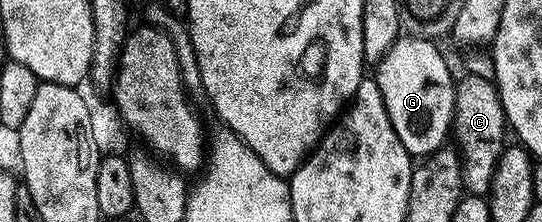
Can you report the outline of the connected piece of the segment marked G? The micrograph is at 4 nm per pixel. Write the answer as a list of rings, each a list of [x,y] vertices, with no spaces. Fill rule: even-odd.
[[[401,35],[398,36],[397,40],[393,42],[393,45],[390,46],[384,54],[382,54],[380,61],[376,62],[375,69],[377,69],[377,74],[375,74],[375,80],[379,91],[383,95],[383,103],[387,107],[387,115],[391,119],[391,127],[395,127],[395,135],[399,135],[399,139],[403,143],[403,147],[410,155],[414,158],[423,157],[419,159],[428,158],[430,155],[437,153],[439,149],[446,144],[447,136],[451,131],[451,124],[453,122],[453,94],[455,92],[455,80],[453,79],[450,71],[447,69],[447,63],[444,62],[444,55],[440,48],[433,46],[435,45],[432,40],[410,36],[410,35]]]

